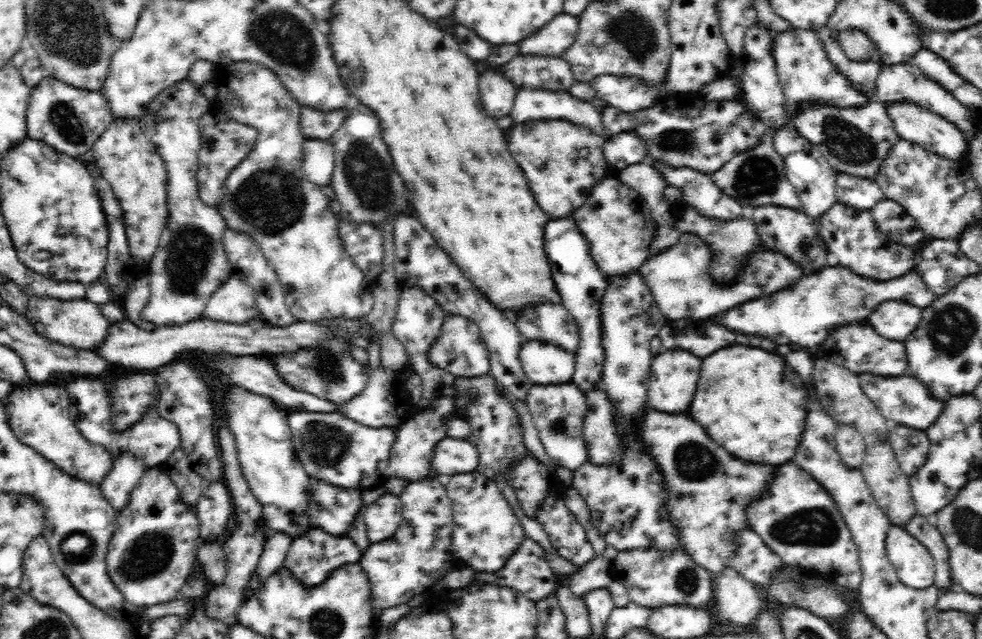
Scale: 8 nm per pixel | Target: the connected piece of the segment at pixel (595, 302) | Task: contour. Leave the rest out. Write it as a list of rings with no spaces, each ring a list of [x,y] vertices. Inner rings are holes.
[[[549,219],[546,226],[546,256],[550,260],[550,272],[554,274],[554,287],[560,293],[561,305],[572,315],[579,330],[580,342],[575,350],[575,373],[573,382],[584,392],[592,390],[602,376],[604,366],[604,349],[600,345],[602,336],[602,321],[600,321],[600,306],[606,286],[607,276],[601,272],[591,257],[590,247],[584,239],[574,219]]]

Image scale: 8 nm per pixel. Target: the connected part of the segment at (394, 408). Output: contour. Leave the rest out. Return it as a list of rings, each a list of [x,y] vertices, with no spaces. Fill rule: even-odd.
[[[374,366],[373,371],[369,373],[368,384],[366,388],[358,394],[357,397],[352,397],[352,400],[336,406],[338,413],[369,426],[372,428],[382,428],[382,426],[398,427],[410,416],[410,409],[414,405],[411,393],[402,387],[406,385],[406,377],[403,373],[390,373],[384,371],[380,366]]]

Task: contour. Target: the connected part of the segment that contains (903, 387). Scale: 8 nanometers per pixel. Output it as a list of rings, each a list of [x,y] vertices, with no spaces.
[[[858,373],[858,382],[878,410],[887,418],[890,425],[904,425],[923,431],[940,416],[944,401],[938,401],[930,397],[928,389],[922,382],[908,375],[884,376],[872,373]]]

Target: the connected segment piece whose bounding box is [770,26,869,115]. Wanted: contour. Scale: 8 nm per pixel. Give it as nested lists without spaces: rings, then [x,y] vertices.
[[[792,26],[788,30],[772,34],[770,51],[772,51],[776,74],[783,86],[789,114],[798,114],[804,102],[846,108],[846,106],[864,106],[869,101],[868,97],[856,91],[850,85],[850,81],[828,60],[820,38],[820,32],[802,30]]]

